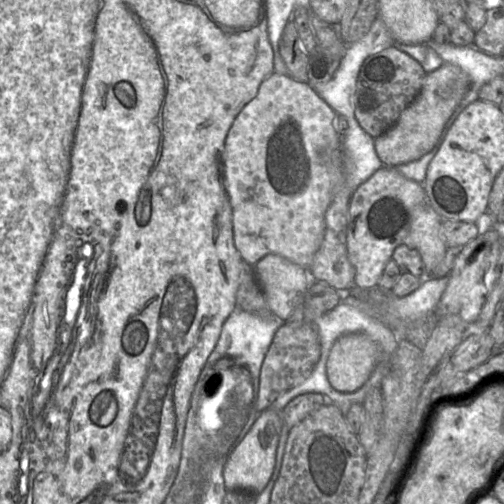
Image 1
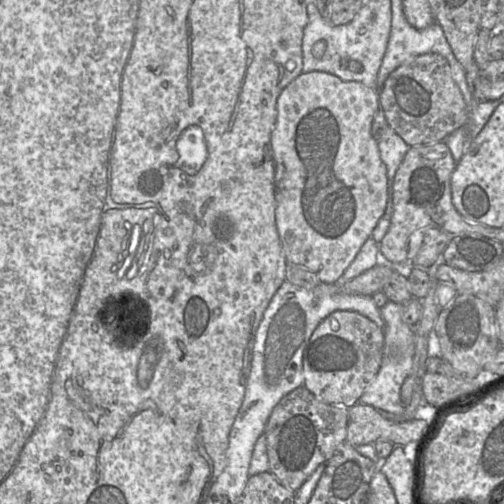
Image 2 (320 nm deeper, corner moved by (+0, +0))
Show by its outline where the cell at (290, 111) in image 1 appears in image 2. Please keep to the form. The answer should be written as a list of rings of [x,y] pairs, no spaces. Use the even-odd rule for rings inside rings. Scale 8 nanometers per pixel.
[[[308,72],[291,81],[283,88],[277,99],[277,118],[271,133],[271,148],[275,163],[275,224],[287,263],[300,265],[313,272],[319,282],[333,284],[341,281],[341,276],[353,262],[362,245],[371,234],[380,218],[384,215],[389,201],[387,169],[381,160],[377,140],[371,133],[372,122],[379,105],[379,89],[368,87],[360,82],[343,81],[326,72]]]

